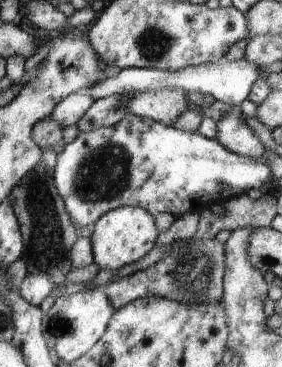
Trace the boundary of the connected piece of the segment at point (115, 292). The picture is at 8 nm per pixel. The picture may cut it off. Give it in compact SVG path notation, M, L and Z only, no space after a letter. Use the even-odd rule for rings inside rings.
M191 238L172 242L171 245L170 252L156 264L104 286L104 292L112 300L112 306L120 309L138 298L150 296L176 300L180 304L212 304L221 301L224 296L224 274L227 270L227 251L224 250L224 244L216 238Z

